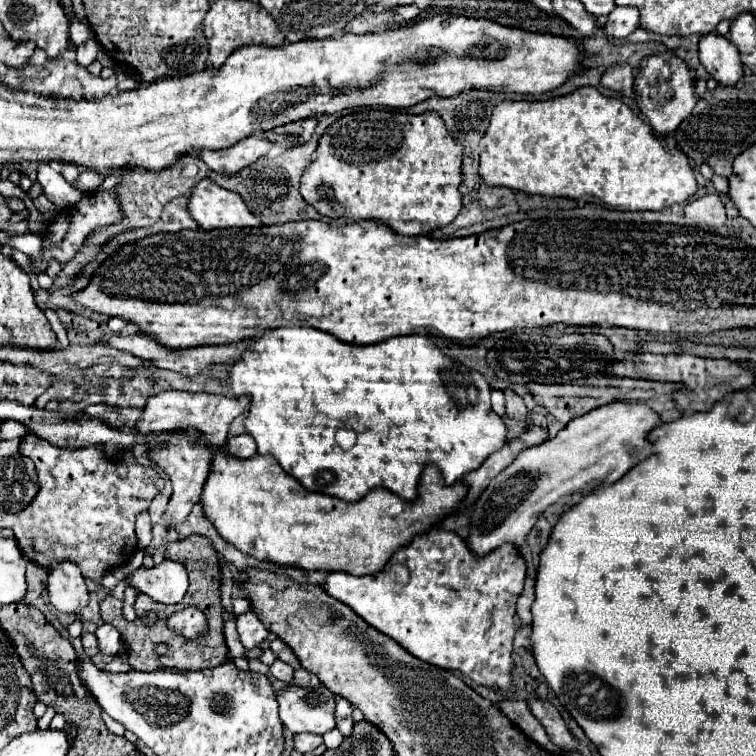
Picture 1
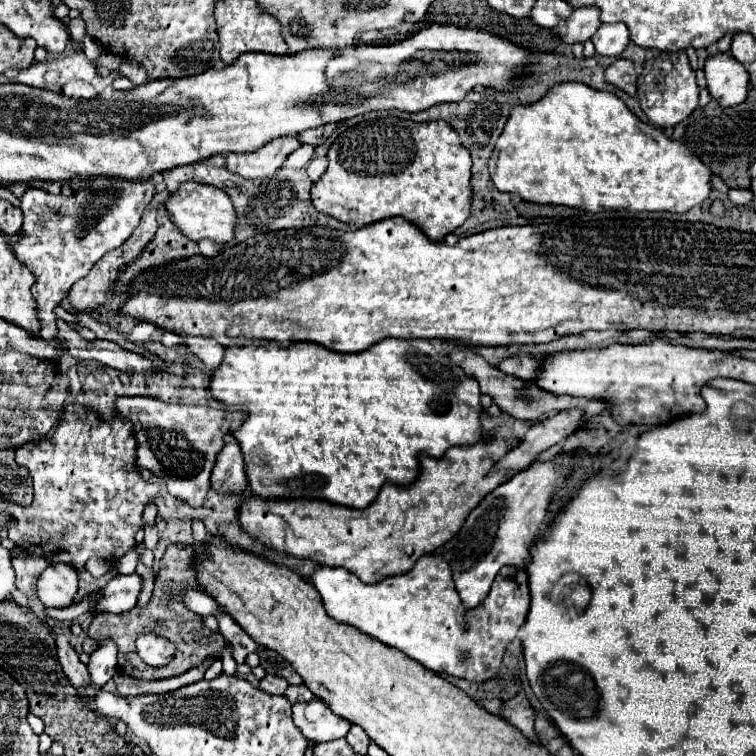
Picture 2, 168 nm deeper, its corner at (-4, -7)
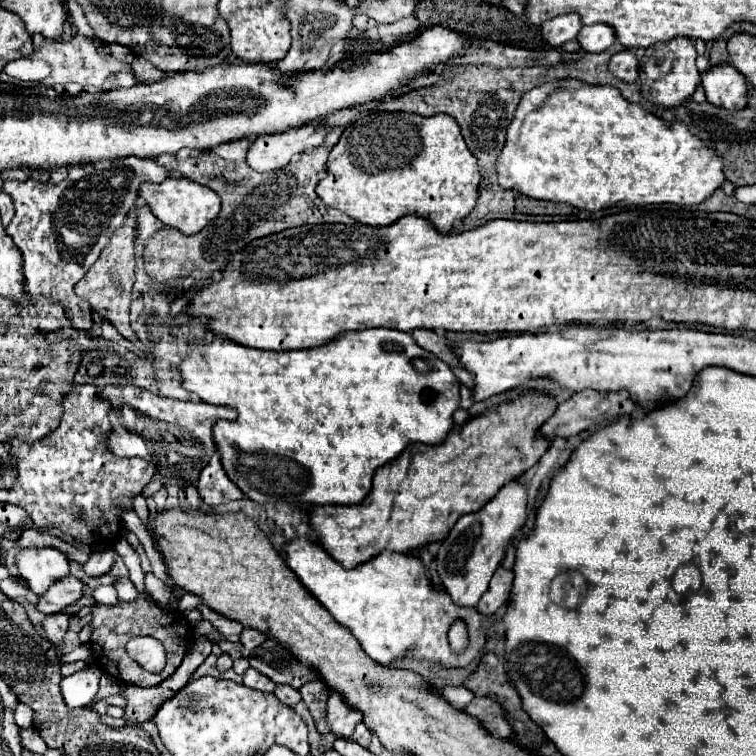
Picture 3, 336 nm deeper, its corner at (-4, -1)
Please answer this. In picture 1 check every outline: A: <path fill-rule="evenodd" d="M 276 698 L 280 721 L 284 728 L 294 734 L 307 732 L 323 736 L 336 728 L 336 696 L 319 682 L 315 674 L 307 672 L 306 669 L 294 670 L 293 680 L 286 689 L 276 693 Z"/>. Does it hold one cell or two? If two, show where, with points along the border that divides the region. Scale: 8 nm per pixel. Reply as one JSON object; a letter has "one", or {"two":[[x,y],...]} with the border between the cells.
{"A":{"two":[[290,684],[301,687],[321,685]]}}

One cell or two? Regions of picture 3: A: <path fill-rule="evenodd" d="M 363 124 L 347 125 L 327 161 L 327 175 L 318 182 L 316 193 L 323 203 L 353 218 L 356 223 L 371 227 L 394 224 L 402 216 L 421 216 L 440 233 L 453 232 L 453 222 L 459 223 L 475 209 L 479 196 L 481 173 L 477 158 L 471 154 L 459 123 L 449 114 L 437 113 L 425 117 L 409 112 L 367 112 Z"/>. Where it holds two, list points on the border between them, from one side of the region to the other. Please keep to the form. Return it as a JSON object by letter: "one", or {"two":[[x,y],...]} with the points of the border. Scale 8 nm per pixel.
{"A":"one"}

